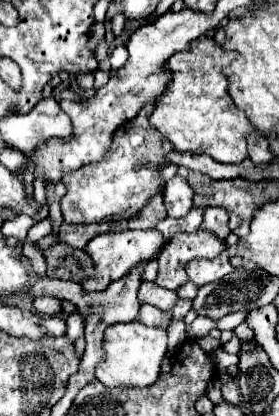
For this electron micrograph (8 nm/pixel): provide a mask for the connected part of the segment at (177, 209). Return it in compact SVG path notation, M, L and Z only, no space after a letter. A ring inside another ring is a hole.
M180 175L166 181L166 185L164 185L164 205L166 205L166 211L168 211L170 217L184 217L192 207L192 197L194 197L192 187Z

